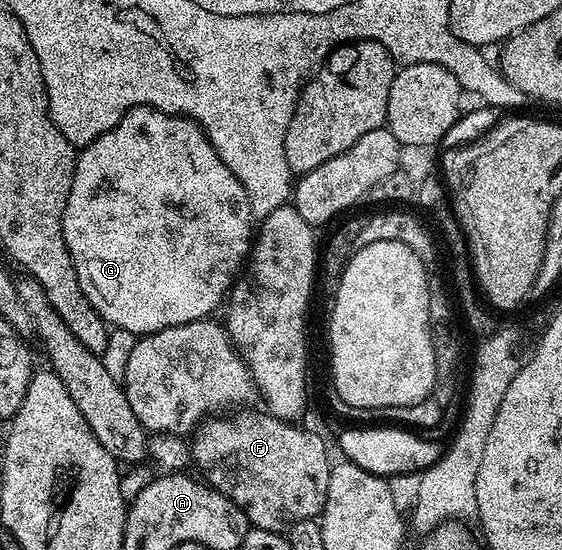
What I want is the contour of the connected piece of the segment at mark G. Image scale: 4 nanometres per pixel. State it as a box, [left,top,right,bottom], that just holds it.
[62,105,252,335]

